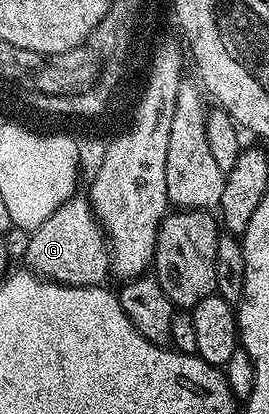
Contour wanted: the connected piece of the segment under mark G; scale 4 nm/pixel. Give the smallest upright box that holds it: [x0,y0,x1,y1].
[23,195,111,287]

